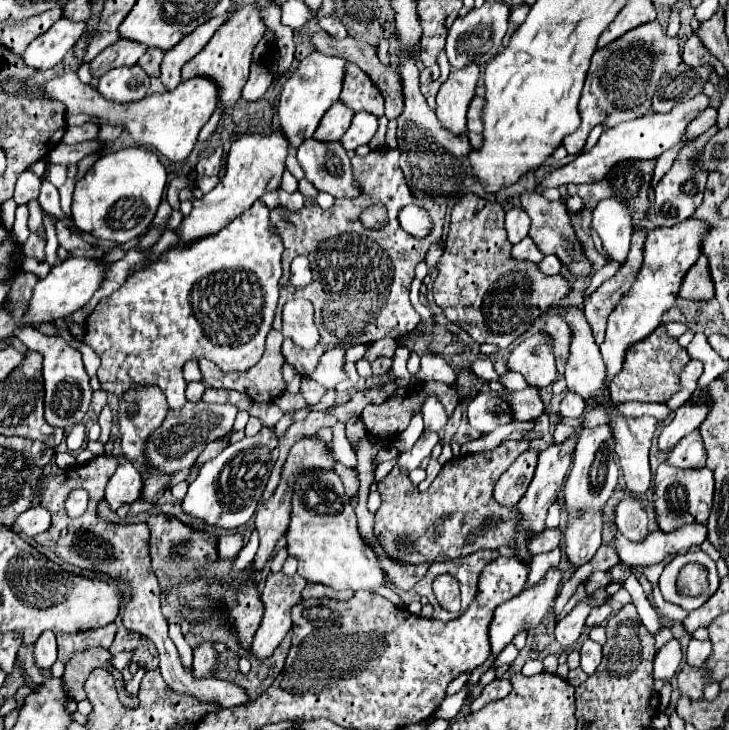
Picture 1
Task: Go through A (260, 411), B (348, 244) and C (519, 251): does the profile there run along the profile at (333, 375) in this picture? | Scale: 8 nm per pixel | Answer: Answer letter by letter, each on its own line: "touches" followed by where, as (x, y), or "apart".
A: apart
B: touches (322, 356)
C: apart

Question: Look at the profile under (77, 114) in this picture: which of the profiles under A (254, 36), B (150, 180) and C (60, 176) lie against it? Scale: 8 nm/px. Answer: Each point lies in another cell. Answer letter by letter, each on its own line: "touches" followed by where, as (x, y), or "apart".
A: touches (212, 79)
B: touches (149, 149)
C: apart

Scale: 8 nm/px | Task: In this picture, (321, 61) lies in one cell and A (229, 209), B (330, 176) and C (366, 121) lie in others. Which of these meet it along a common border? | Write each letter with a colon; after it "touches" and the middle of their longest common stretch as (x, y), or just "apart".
A: touches (286, 138)
B: touches (302, 141)
C: apart

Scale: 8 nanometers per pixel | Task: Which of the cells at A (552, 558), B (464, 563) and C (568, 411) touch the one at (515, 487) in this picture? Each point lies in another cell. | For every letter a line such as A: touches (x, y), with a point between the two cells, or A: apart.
A: apart
B: apart
C: apart

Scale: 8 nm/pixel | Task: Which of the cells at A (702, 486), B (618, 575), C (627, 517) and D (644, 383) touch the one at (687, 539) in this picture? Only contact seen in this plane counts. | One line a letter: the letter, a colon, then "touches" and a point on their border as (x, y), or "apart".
A: touches (682, 526)
B: touches (626, 564)
C: touches (629, 539)
D: apart

